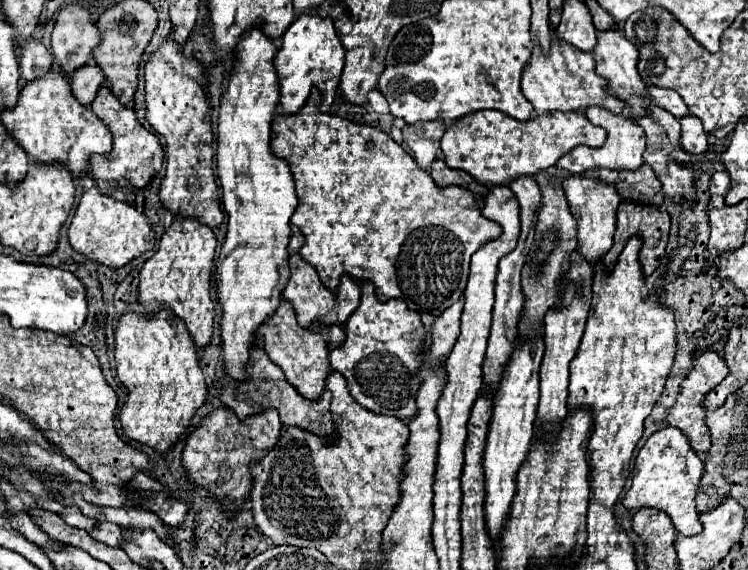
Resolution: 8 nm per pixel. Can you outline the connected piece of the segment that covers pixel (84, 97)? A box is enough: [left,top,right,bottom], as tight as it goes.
[70,63,104,105]

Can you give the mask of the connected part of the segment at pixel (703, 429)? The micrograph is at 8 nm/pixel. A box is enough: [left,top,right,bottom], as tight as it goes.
[666,351,728,455]

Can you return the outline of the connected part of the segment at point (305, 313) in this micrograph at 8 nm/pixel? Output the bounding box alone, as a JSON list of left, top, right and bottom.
[282,233,360,327]

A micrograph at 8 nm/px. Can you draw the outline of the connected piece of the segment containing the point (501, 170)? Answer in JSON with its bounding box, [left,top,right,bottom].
[442,111,606,185]

